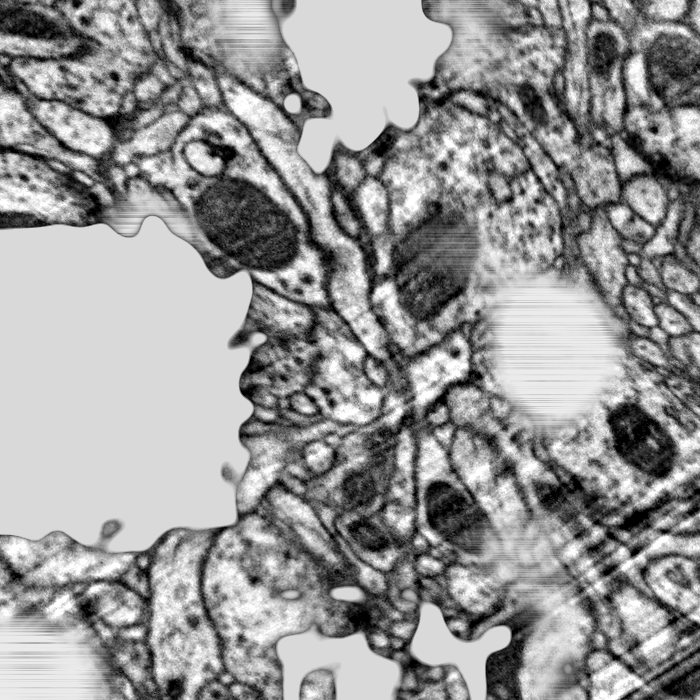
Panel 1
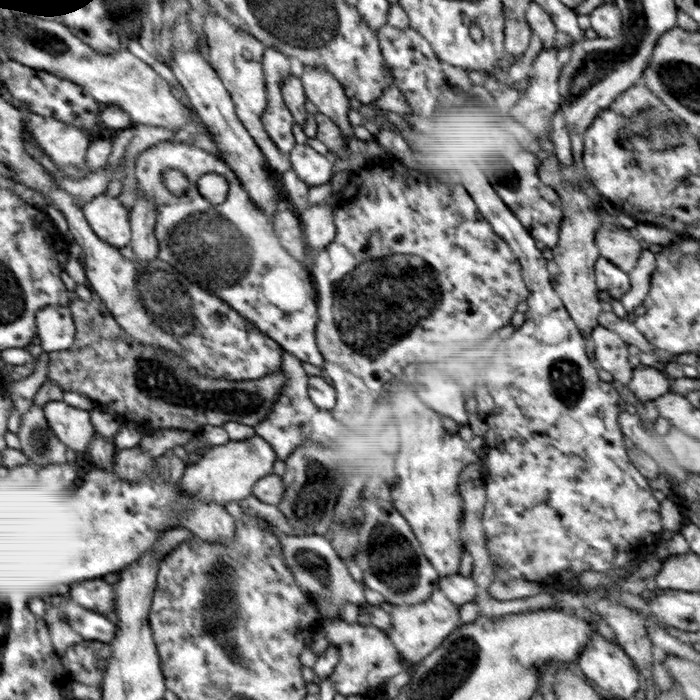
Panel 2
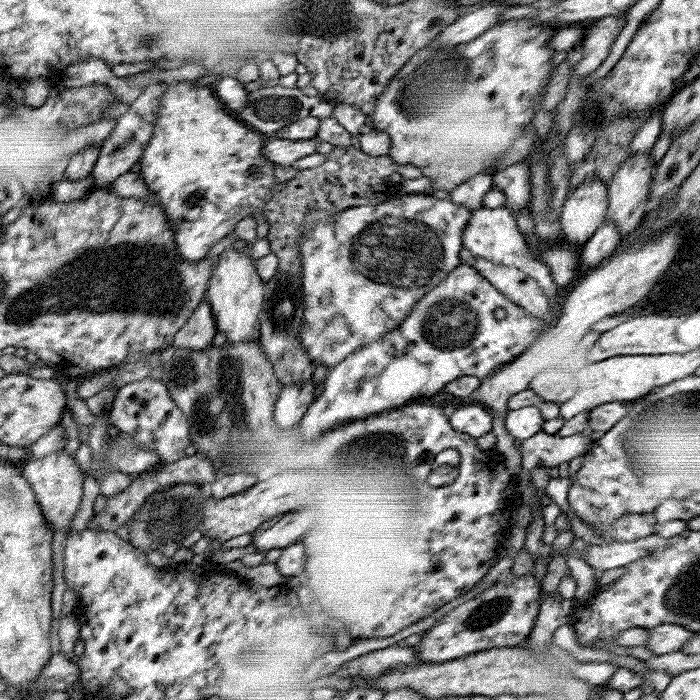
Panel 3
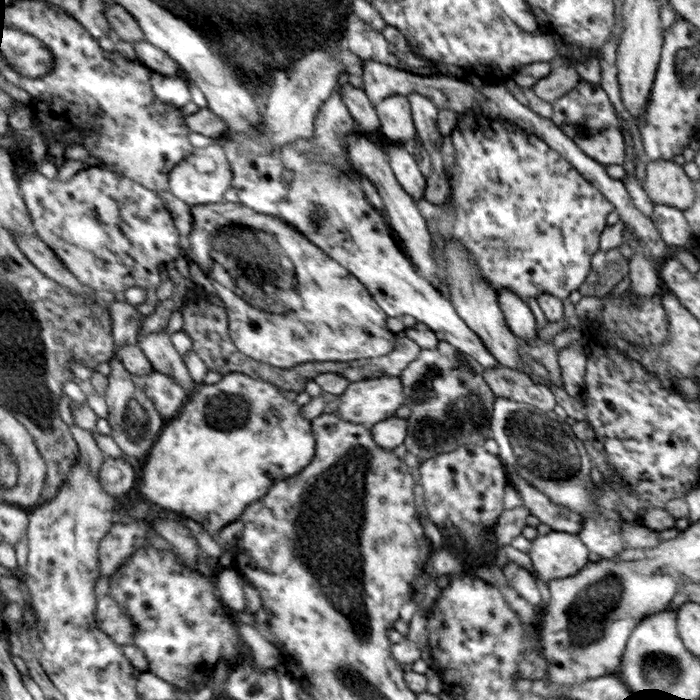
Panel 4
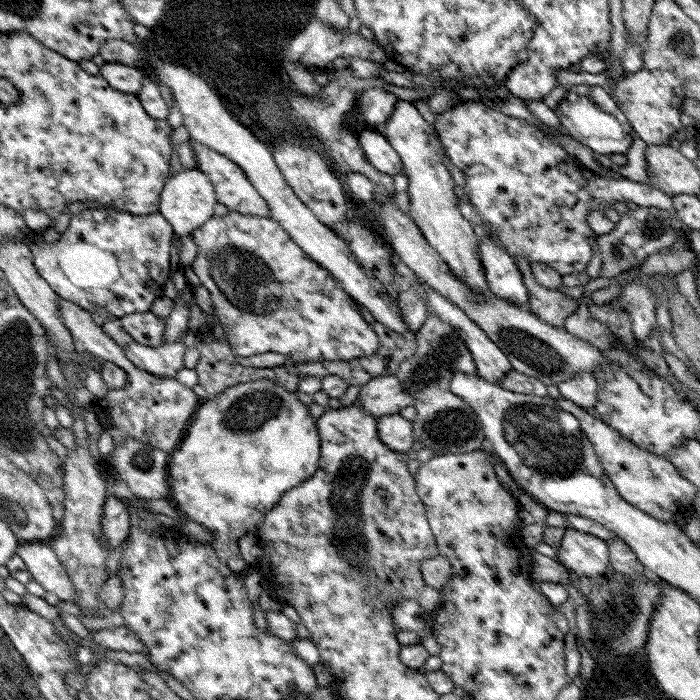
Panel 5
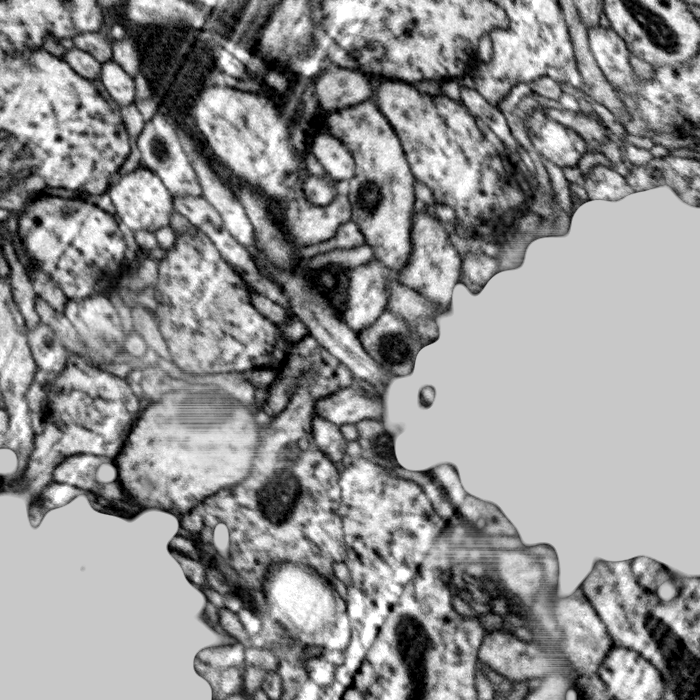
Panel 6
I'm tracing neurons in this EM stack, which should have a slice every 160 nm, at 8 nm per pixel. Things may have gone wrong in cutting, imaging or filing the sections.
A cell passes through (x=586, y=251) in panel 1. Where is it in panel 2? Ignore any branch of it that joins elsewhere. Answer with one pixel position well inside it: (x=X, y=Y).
(x=576, y=252)

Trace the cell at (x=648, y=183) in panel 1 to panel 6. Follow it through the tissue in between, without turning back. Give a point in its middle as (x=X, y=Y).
(x=607, y=189)

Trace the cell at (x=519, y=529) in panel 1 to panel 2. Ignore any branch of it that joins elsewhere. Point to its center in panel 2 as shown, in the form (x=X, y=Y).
(x=429, y=461)

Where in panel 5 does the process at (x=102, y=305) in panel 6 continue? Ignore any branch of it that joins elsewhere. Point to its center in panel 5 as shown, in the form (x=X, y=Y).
(x=148, y=329)

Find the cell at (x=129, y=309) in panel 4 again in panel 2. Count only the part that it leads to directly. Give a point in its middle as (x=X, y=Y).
(x=42, y=447)

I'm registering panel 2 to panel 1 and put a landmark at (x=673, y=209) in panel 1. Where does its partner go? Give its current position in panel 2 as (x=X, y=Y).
(x=653, y=260)

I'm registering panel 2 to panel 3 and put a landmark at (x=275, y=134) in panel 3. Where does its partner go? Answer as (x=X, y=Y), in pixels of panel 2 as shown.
(x=69, y=441)

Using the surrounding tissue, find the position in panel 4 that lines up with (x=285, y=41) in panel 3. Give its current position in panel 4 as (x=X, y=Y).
(x=61, y=407)

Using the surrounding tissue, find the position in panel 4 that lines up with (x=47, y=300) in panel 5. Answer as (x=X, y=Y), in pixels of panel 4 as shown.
(x=45, y=263)

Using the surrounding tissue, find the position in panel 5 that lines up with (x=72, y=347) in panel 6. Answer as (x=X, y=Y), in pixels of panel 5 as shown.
(x=125, y=353)

